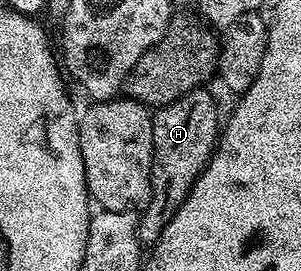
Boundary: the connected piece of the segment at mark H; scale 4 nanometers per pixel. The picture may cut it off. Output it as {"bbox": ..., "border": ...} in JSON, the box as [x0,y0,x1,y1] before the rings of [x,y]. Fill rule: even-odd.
{"bbox":[137,91,221,243],"border":[[[207,91],[185,93],[168,105],[154,110],[151,127],[153,147],[151,148],[151,198],[142,206],[137,217],[137,232],[140,242],[154,243],[163,234],[167,220],[177,205],[177,198],[188,188],[189,183],[203,171],[211,159],[221,132],[221,117],[215,114],[215,101]]]}

